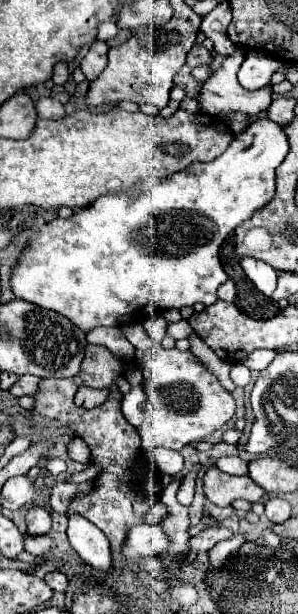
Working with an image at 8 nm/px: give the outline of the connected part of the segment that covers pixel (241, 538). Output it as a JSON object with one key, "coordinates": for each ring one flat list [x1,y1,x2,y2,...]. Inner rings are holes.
{"coordinates":[[239,533,228,540,218,542,210,551,209,559,215,570,223,567,231,552,237,551,247,541,246,535]]}

